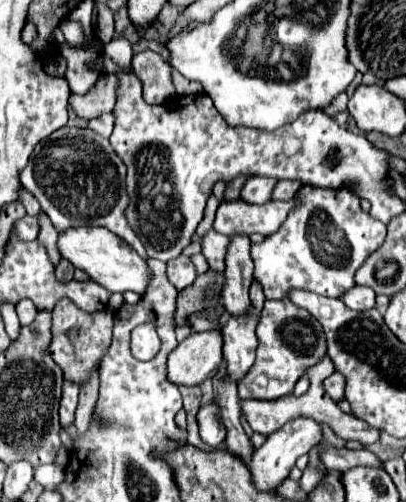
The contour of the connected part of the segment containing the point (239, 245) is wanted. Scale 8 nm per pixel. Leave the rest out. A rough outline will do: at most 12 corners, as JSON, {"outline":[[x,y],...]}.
{"outline":[[234,234],[226,250],[222,304],[246,312],[252,282],[250,238]]}

